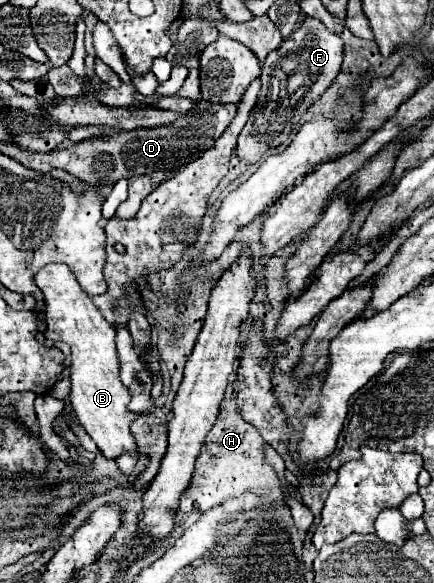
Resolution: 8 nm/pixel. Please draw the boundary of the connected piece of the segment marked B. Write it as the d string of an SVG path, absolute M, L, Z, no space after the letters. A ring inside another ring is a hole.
M47 264L37 276L37 286L45 294L45 338L63 340L71 346L71 404L85 432L95 440L107 460L117 460L123 452L137 454L137 442L131 434L131 422L139 414L127 408L131 392L119 378L119 360L115 350L117 332L103 320L91 298L81 290L65 264Z

